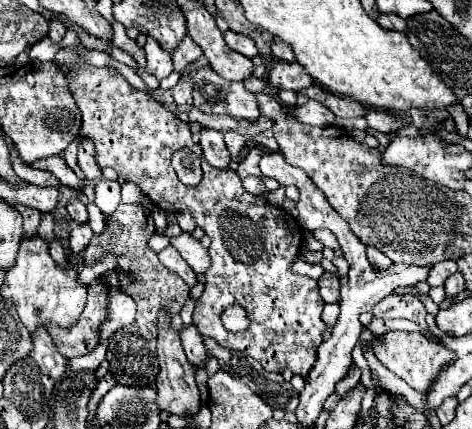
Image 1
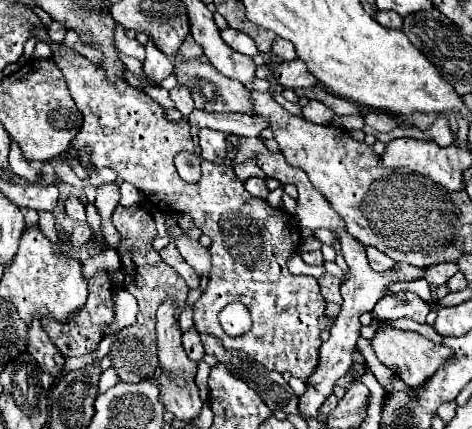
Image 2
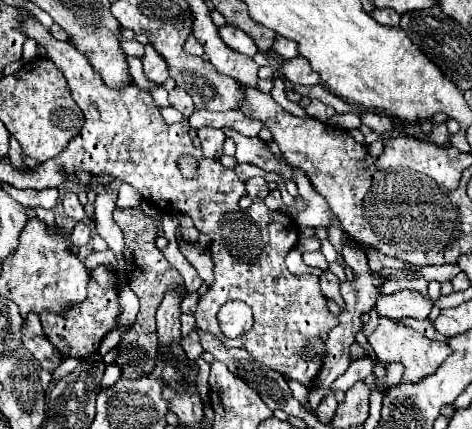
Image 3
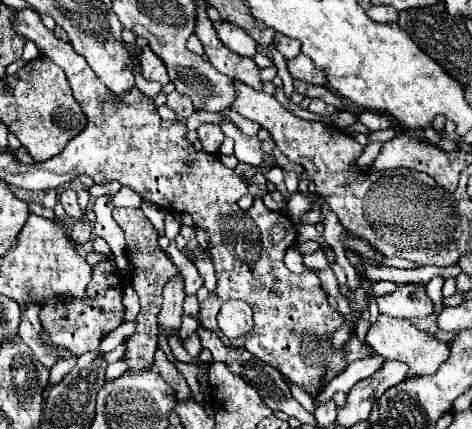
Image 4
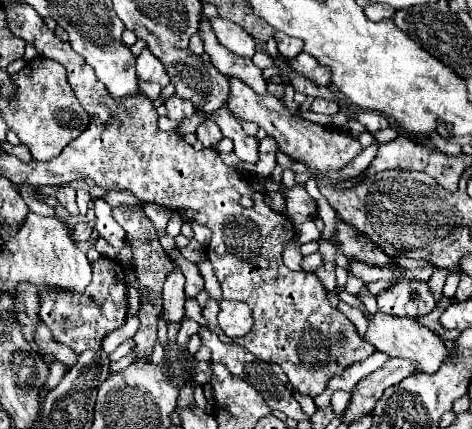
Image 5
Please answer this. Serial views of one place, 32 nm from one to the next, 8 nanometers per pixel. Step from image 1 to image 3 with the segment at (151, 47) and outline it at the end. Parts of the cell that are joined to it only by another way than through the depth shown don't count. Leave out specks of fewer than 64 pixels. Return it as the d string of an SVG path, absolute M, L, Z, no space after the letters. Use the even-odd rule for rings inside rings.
M144 46L144 56L142 56L142 64L144 64L144 74L148 80L156 82L156 84L164 84L168 80L168 64L164 62L164 58L150 46Z

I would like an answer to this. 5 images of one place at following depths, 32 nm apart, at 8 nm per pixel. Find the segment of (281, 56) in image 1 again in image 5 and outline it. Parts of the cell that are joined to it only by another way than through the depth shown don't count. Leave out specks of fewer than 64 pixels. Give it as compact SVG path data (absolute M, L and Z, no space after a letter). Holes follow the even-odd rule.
M276 32L274 38L276 38L276 42L278 42L280 54L286 56L286 58L290 58L290 60L296 58L296 56L302 52L302 48L304 48L304 42L302 42L300 38L290 38L290 36L284 36L284 34L280 34L280 32Z

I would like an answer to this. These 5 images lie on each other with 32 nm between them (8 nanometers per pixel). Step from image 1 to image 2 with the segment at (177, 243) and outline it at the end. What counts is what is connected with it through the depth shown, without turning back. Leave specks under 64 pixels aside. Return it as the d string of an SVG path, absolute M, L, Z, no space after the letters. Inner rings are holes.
M180 236L174 240L176 242L176 248L180 250L180 254L184 256L184 260L204 278L210 276L210 270L212 270L212 262L210 262L210 252L208 248L200 246L196 240L190 240L186 236Z

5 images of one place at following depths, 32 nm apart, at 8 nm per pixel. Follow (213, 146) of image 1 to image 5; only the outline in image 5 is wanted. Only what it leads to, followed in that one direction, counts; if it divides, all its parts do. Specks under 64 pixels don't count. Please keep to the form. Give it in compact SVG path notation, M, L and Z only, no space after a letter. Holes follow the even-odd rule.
M204 120L198 130L196 130L196 138L206 146L206 148L212 148L220 138L222 138L222 132L220 128L212 122L212 120Z

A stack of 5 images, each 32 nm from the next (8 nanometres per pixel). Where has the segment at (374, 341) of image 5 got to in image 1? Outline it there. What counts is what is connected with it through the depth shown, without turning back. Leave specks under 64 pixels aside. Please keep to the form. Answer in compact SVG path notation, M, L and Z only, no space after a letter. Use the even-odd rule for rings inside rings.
M386 332L382 336L376 336L374 354L388 370L398 374L402 380L406 380L418 392L426 392L428 384L436 378L436 372L444 364L448 364L448 360L456 358L456 354L452 350L444 348L440 342L432 342L426 336L420 336L418 332Z

